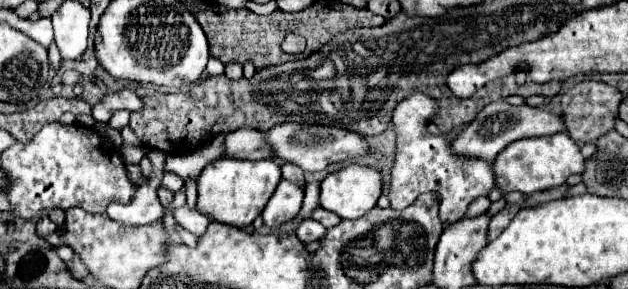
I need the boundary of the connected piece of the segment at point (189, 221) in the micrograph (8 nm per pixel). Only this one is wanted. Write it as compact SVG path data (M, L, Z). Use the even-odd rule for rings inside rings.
M180 207L180 209L174 209L174 219L184 227L188 229L190 233L194 235L202 235L210 223L210 219L198 211L190 211L188 207Z

